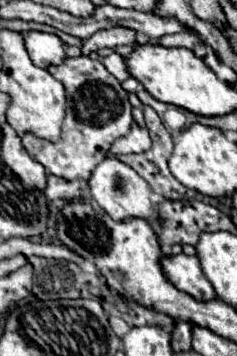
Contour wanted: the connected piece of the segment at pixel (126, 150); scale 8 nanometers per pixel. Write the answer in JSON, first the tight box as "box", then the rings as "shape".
{"box":[109,122,151,156],"shape":[[[137,122],[131,124],[131,132],[127,136],[117,138],[117,142],[113,142],[109,154],[119,156],[119,154],[139,154],[149,150],[151,146],[151,138],[149,138],[149,130],[145,126],[139,126]]]}

